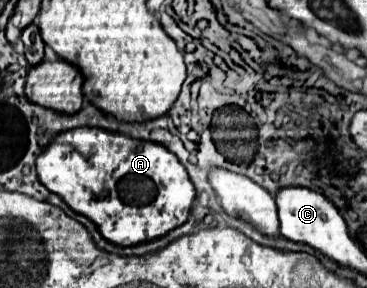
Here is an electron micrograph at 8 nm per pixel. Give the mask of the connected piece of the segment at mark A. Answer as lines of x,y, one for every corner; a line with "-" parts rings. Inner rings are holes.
76,127
62,131
46,145
36,159
36,173
44,187
58,193
76,213
92,219
100,233
114,245
136,245
166,235
170,229
182,225
188,219
196,191
194,185
178,161
164,145
154,141
132,139
122,133
112,133
100,127

